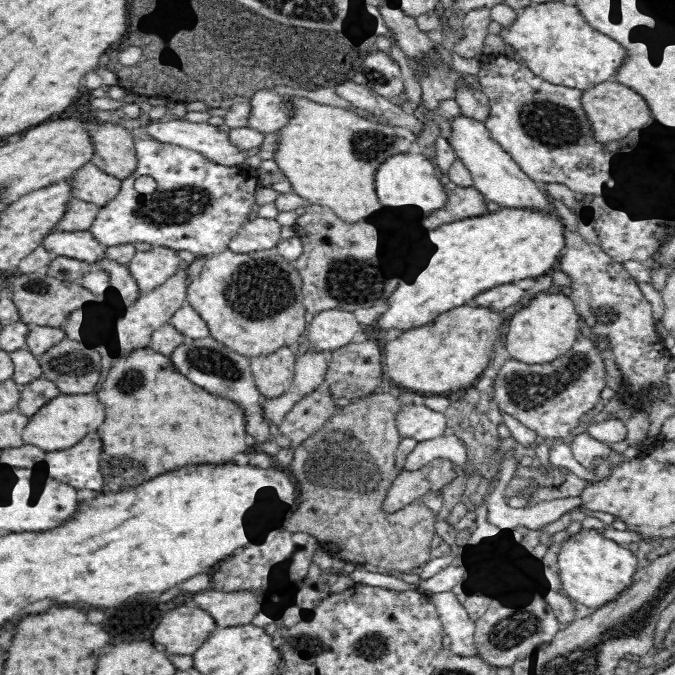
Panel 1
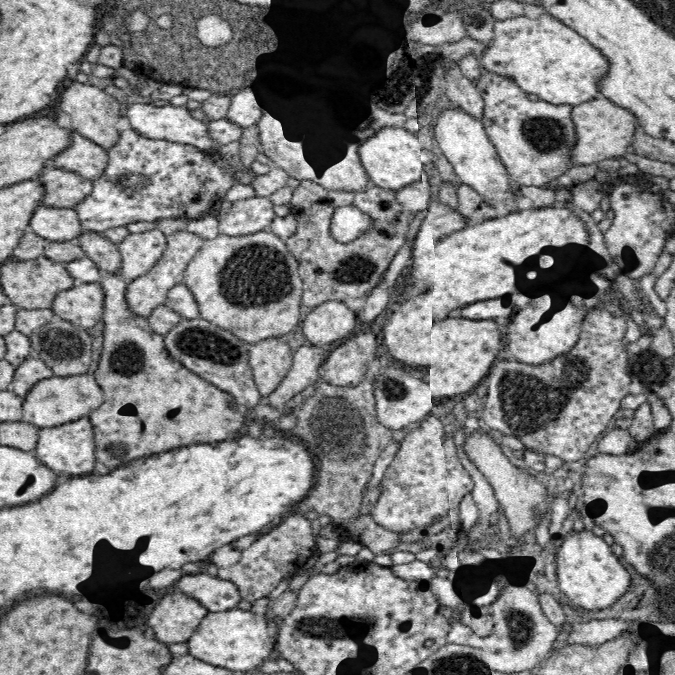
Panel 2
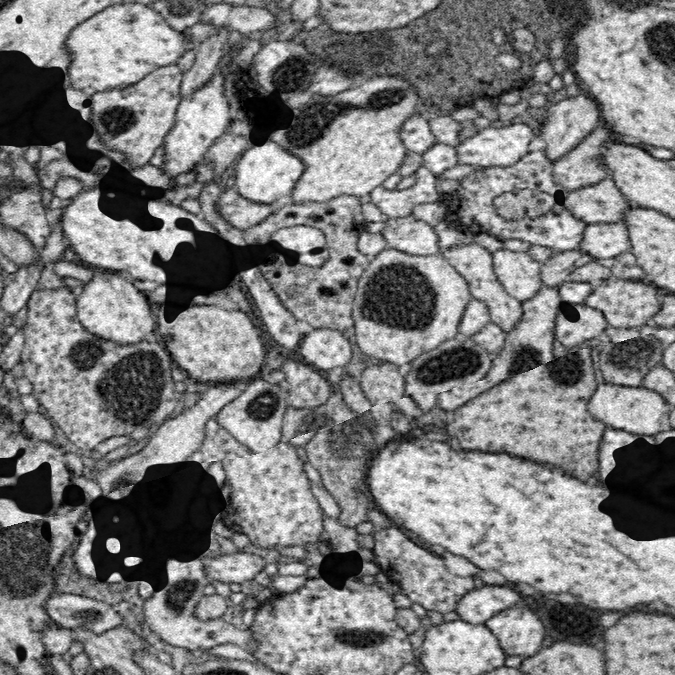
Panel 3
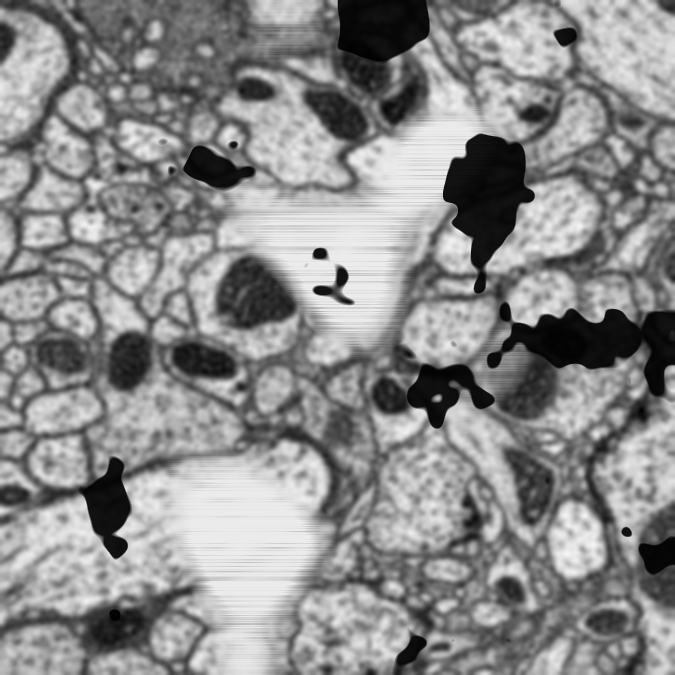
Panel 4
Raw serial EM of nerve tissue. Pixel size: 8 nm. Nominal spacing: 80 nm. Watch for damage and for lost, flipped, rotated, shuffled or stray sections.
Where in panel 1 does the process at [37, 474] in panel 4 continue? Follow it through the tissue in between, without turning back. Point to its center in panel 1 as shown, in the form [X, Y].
[78, 467]

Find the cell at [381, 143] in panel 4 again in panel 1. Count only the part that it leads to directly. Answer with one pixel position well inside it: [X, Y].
[406, 184]

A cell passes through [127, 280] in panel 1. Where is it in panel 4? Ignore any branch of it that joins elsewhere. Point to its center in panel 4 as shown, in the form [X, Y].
[89, 257]

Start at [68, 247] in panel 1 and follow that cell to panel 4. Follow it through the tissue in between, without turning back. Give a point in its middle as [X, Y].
[40, 232]

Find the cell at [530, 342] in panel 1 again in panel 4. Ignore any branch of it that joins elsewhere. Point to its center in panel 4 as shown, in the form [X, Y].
[547, 297]

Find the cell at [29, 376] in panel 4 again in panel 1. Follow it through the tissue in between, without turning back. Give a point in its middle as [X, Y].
[35, 395]

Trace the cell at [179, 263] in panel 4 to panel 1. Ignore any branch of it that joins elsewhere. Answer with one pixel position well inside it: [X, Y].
[132, 327]

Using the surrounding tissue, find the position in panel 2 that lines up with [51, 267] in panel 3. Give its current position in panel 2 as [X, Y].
[606, 278]

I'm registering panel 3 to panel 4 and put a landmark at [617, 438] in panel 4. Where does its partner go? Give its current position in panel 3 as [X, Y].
[38, 443]

